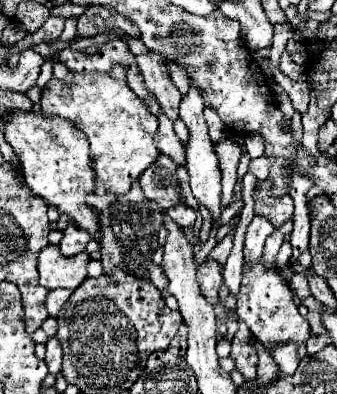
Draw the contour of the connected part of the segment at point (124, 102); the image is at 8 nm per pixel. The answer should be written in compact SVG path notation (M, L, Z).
M114 66L110 72L70 72L64 80L52 78L42 90L40 110L42 114L70 120L86 134L96 174L94 192L98 196L108 192L126 194L130 184L160 156L160 150L154 146L158 118L148 110L148 104L128 88L126 70L122 66Z

